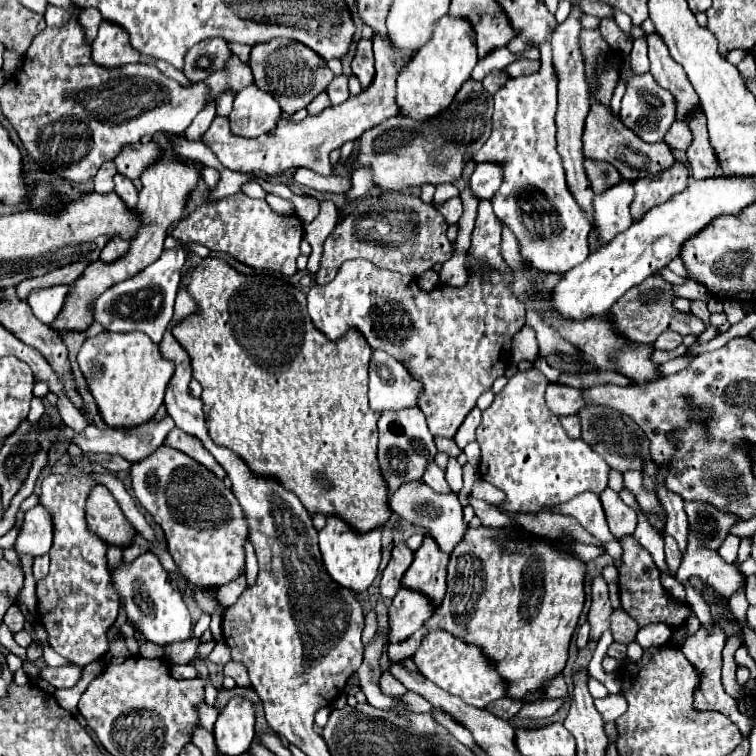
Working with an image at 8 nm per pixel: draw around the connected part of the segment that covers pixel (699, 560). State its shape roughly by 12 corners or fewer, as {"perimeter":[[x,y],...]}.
{"perimeter":[[689,531],[677,581],[693,575],[721,597],[739,589],[741,575]]}

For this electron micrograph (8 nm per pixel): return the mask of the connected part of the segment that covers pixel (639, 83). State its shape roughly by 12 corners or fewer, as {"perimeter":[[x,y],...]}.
{"perimeter":[[651,73],[627,77],[621,121],[647,143],[663,141],[675,101]]}

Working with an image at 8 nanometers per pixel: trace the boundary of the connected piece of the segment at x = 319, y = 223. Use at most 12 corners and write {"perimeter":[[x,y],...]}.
{"perimeter":[[321,201],[319,215],[305,225],[313,247],[307,271],[319,269],[323,243],[337,225],[333,201]]}

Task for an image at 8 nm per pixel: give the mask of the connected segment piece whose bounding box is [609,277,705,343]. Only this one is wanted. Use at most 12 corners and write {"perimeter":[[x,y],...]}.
{"perimeter":[[661,277],[629,289],[611,307],[613,329],[653,343],[667,329],[699,337],[695,315],[673,309]]}

